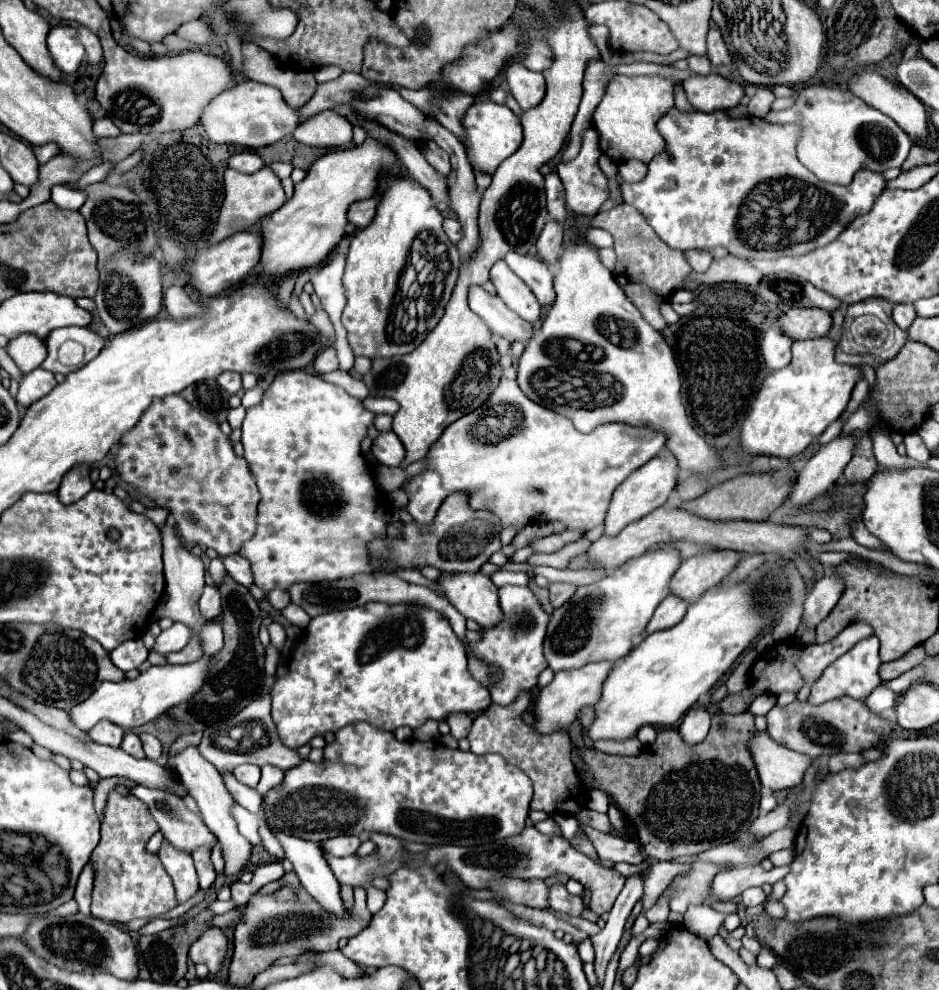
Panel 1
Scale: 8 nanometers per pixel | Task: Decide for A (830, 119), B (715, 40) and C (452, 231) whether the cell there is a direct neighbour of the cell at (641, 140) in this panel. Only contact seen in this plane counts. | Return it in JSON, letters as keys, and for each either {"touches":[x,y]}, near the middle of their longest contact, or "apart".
{"A":"apart","B":"apart","C":"apart"}

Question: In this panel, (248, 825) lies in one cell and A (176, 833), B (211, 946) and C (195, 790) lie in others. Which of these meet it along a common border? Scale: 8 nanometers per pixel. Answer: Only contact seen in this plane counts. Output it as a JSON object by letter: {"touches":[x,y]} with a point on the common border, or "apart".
{"A":"apart","B":"apart","C":{"touches":[237,826]}}

